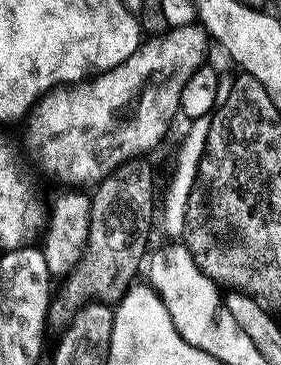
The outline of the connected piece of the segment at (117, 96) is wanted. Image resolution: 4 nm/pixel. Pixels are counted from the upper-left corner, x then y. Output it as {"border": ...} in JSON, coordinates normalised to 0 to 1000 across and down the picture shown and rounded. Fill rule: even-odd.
{"border":[[[698,63],[630,79],[601,77],[516,110],[498,132],[477,140],[477,151],[463,151],[463,162],[448,162],[420,184],[338,203],[324,219],[342,230],[342,260],[370,271],[384,293],[441,288],[463,266],[484,260],[505,216],[527,216],[527,205],[541,205],[541,216],[569,216],[577,227],[577,249],[598,260],[598,293],[612,293],[623,310],[637,312],[648,238],[662,238],[662,216],[676,216],[676,205],[690,205],[690,195],[705,195],[715,178],[730,175],[726,142],[740,134],[744,112],[740,93]]]}

